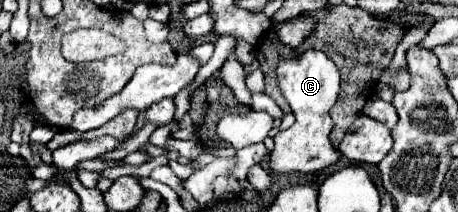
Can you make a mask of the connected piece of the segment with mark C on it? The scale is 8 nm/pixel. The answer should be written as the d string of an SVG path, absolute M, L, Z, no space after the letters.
M307 48L303 54L295 56L295 58L285 58L285 60L279 62L277 80L279 80L279 90L283 94L283 98L289 102L289 106L291 106L297 120L291 128L281 130L275 136L275 148L271 152L269 168L275 170L275 172L281 172L281 174L287 174L287 172L305 172L305 174L309 174L309 172L325 170L327 166L335 164L339 160L341 152L335 150L331 146L331 140L329 140L329 134L333 128L330 109L335 105L337 94L339 94L339 70L333 64L333 60L329 56L325 56L323 52L315 50L315 48Z

